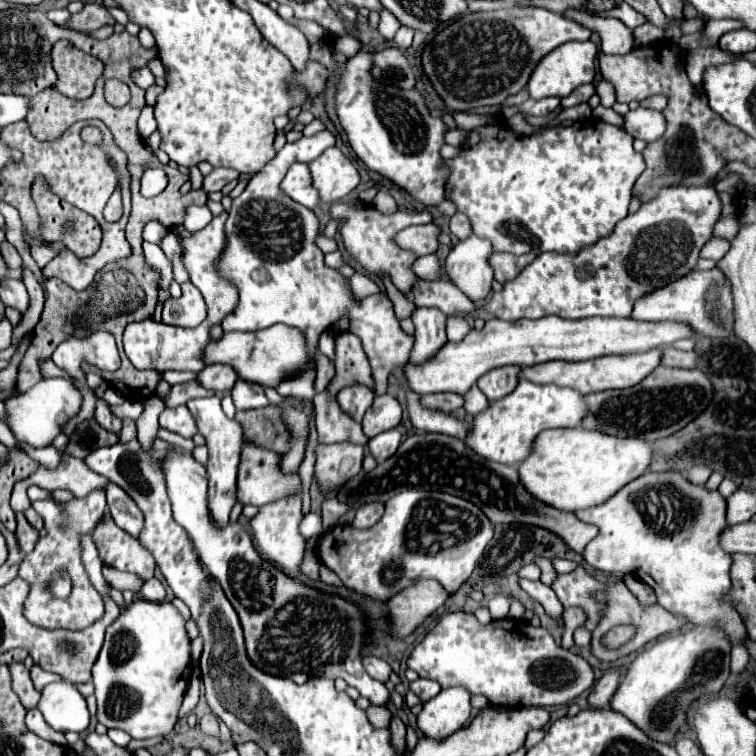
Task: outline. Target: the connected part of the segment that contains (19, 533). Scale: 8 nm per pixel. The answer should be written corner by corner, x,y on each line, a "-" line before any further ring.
16,513
16,521
18,521
18,529
16,529
15,535
18,539
18,547
22,553
30,553
34,543
38,541
38,531
26,521
24,513

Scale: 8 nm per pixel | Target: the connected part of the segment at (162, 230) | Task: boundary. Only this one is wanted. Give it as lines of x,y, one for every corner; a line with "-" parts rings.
148,221
148,223
144,225
142,237
144,237
144,241
148,241
148,243
160,243
160,239
162,239
166,233
168,233
168,229
166,229
162,223
158,223
158,221

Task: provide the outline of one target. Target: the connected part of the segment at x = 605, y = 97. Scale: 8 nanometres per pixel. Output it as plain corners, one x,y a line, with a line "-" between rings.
600,81
600,83
598,83
598,87
596,87
596,93
600,95
600,99
602,99
602,105
604,105
604,107
612,107
612,105
616,103
614,89
612,89
612,85
610,85
608,81

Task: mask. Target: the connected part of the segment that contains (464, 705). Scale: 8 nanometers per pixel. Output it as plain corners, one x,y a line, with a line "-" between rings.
466,687
442,689
436,697
424,703
424,709
418,715
418,727
426,737
444,739
464,727
470,713
470,691

